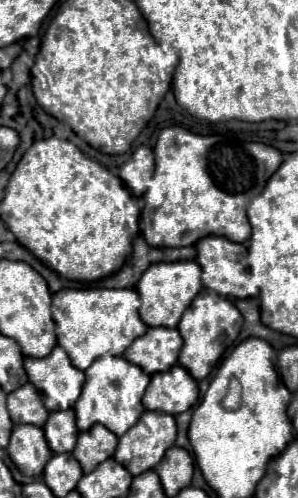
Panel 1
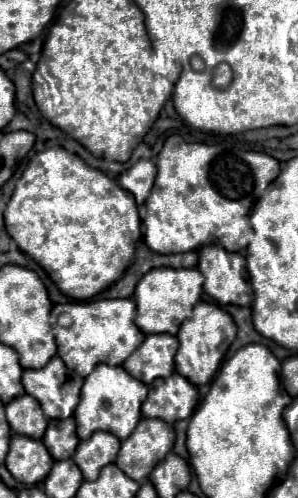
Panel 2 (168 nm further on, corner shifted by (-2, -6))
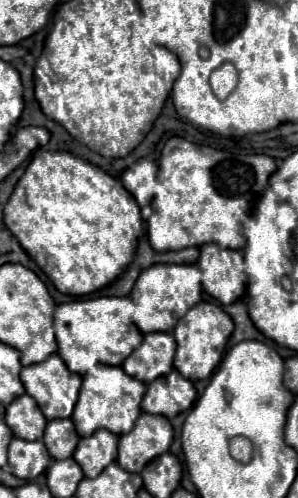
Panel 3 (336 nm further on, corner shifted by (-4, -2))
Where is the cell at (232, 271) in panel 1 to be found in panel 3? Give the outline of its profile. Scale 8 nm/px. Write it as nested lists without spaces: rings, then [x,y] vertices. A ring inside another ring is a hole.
[[[203,244],[197,266],[201,268],[202,294],[211,294],[221,304],[231,304],[245,294],[247,276],[239,250],[225,250],[217,244]]]

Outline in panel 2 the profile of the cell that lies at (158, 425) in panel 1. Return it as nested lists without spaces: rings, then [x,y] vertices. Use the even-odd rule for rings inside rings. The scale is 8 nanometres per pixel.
[[[141,418],[135,432],[121,442],[117,466],[133,480],[143,482],[153,466],[173,448],[175,430],[165,420]]]

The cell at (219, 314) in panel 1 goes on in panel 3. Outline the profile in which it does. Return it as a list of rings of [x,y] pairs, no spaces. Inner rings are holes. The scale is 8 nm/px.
[[[199,302],[195,304],[175,326],[175,340],[177,340],[177,352],[175,352],[175,368],[185,376],[187,380],[205,380],[209,378],[215,368],[219,366],[219,360],[223,358],[227,350],[227,340],[233,332],[233,320],[231,316],[217,304],[211,302]]]

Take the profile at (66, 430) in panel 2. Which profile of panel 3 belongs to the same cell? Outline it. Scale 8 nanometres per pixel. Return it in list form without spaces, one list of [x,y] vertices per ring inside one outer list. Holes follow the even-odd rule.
[[[71,418],[67,420],[49,420],[47,428],[45,428],[45,436],[43,442],[49,450],[49,454],[55,460],[63,460],[73,456],[77,442],[79,442],[79,434],[75,432],[75,426],[71,422]]]

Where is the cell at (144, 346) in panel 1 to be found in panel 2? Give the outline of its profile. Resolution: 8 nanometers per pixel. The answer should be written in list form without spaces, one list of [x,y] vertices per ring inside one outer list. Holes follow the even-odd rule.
[[[171,334],[145,336],[143,344],[123,362],[123,368],[143,384],[151,384],[155,378],[173,374],[173,356],[177,352],[177,338]]]

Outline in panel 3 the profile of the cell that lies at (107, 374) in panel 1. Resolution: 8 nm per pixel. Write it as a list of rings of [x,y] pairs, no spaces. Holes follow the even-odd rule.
[[[97,364],[83,376],[83,386],[79,390],[79,400],[75,404],[75,410],[71,414],[71,420],[75,422],[75,428],[79,436],[91,436],[99,428],[107,428],[109,432],[123,436],[131,432],[135,420],[141,414],[141,400],[145,396],[145,384],[141,380],[135,380],[133,376],[127,376],[121,366],[107,366]]]

